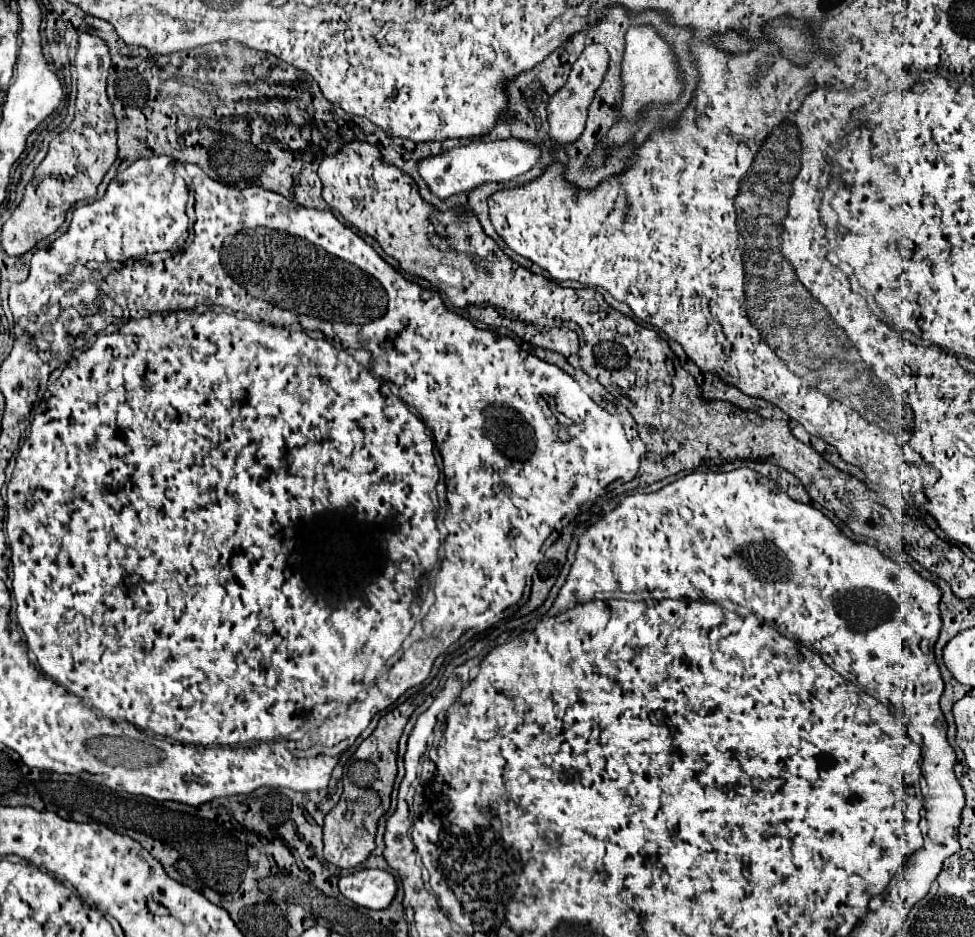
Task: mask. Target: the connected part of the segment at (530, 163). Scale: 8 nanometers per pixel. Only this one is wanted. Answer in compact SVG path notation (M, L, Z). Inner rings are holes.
M508 137L508 139L498 139L492 143L476 141L466 147L450 149L442 155L424 157L418 161L416 167L418 167L420 177L428 185L430 193L436 195L438 199L448 199L452 195L470 193L472 189L476 189L484 183L508 183L508 181L516 179L518 175L528 173L538 163L540 155L542 155L542 149L536 143Z

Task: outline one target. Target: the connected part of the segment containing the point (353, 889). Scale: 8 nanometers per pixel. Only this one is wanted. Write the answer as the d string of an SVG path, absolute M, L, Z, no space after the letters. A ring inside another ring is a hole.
M360 869L340 877L340 893L361 907L378 909L390 905L396 895L396 881L382 869ZM378 897L378 899L376 899Z

